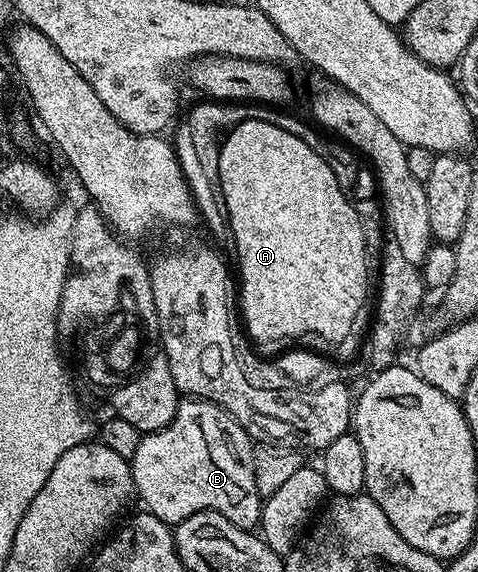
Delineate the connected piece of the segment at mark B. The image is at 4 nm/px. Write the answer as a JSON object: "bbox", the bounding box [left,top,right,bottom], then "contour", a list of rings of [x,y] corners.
{"bbox":[130,397,261,531],"contour":[[[188,397],[180,401],[173,420],[165,428],[144,434],[130,458],[134,493],[144,502],[146,513],[168,524],[178,524],[202,510],[225,516],[237,528],[254,531],[261,522],[261,499],[253,480],[253,443],[249,435],[220,406],[204,398]]]}

